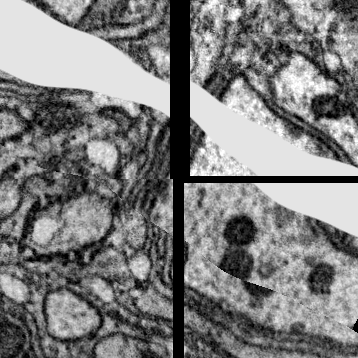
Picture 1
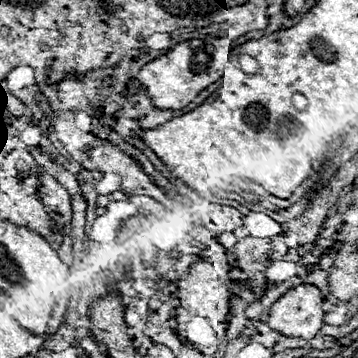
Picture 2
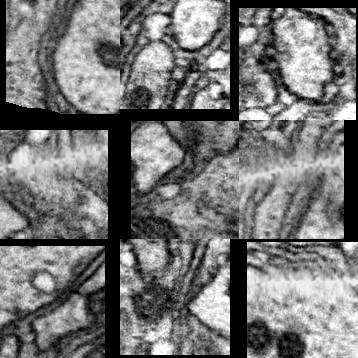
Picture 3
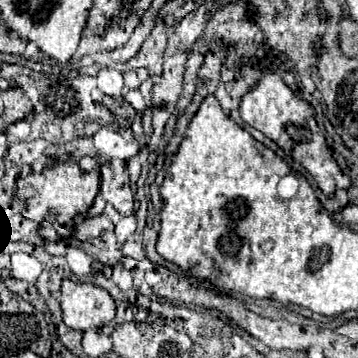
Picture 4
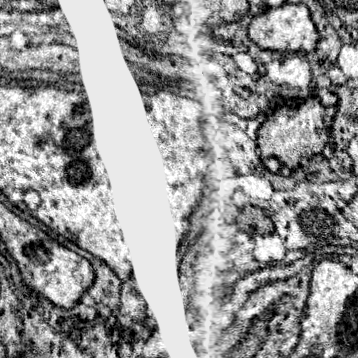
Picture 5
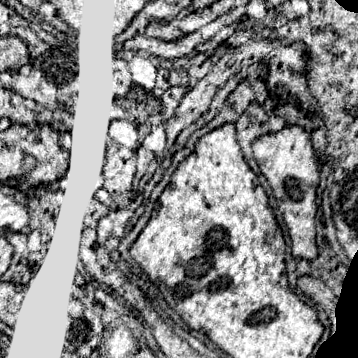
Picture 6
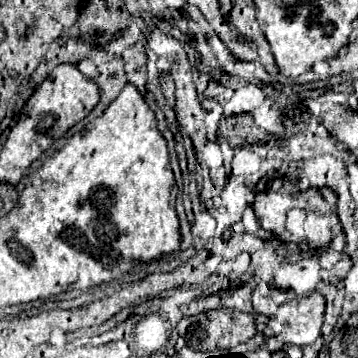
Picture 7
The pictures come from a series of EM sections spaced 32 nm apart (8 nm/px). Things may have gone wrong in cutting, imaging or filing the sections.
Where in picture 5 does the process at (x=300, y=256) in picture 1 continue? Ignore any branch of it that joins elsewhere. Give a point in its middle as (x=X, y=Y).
(x=85, y=161)

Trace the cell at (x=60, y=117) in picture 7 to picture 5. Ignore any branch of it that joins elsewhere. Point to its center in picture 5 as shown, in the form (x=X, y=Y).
(x=62, y=275)

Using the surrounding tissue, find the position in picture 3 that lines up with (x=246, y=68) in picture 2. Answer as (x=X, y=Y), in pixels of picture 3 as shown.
(x=46, y=278)

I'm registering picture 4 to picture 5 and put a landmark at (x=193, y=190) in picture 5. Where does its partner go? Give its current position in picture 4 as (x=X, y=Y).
(x=176, y=164)

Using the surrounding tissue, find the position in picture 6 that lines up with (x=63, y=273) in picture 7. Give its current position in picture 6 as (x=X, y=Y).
(x=213, y=320)

